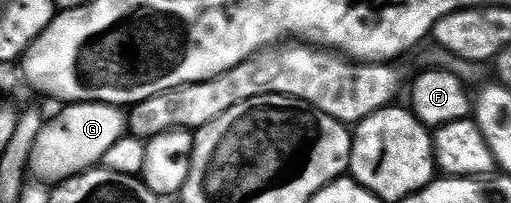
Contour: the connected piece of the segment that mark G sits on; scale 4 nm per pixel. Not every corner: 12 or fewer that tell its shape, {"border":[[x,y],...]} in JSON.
{"border":[[64,104],[33,145],[29,177],[62,185],[129,129],[118,105]]}

